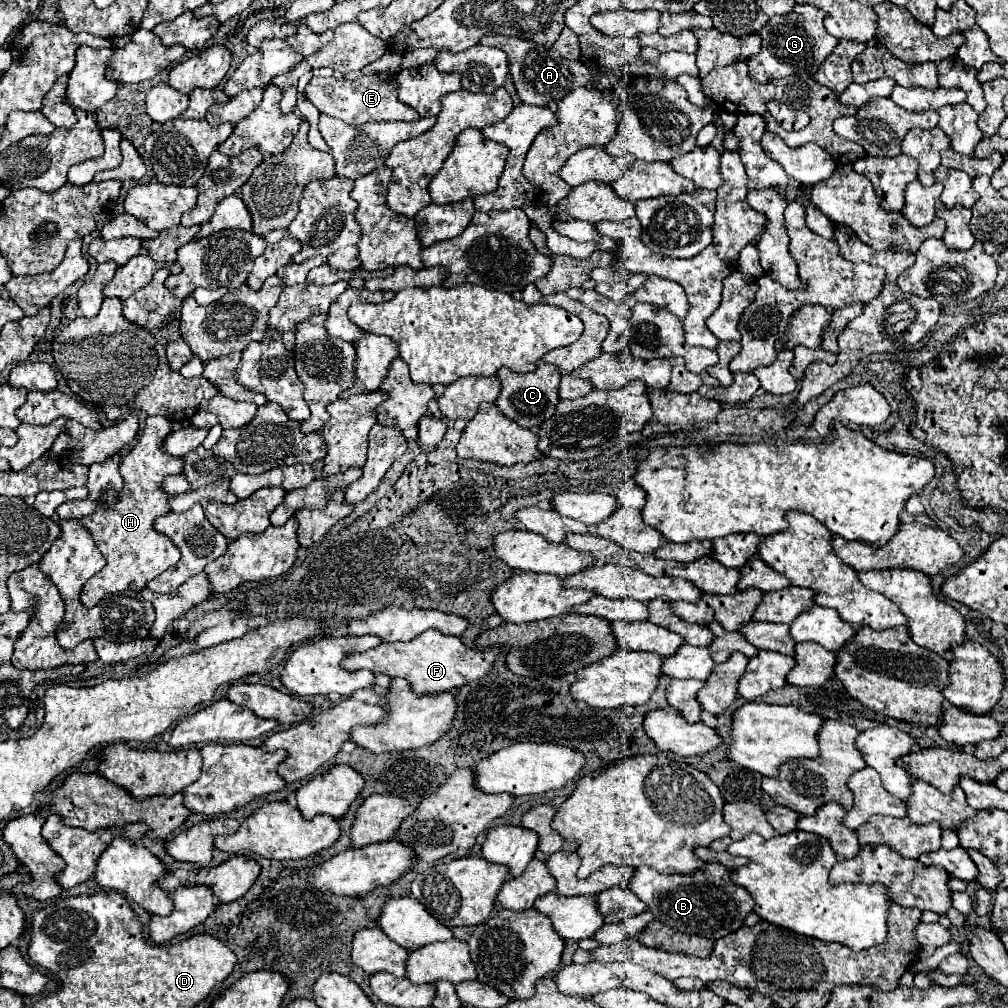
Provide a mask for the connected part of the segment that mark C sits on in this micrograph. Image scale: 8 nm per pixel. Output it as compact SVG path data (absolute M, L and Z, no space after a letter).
M540 360L538 368L530 374L518 374L510 368L500 368L498 378L502 382L502 392L494 402L506 418L524 426L524 428L538 428L544 420L548 420L556 412L558 404L558 386L560 386L560 370L554 364L546 364Z

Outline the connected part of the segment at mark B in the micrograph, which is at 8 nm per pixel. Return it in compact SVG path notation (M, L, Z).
M706 862L692 874L660 874L650 866L638 866L624 886L628 886L646 904L646 910L662 924L708 940L718 940L728 932L738 930L746 914L754 910L752 896L742 888L736 888L730 880L730 870L716 862Z

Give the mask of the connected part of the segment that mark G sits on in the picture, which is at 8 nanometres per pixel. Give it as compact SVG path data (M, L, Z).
M798 4L794 12L784 14L784 16L774 16L772 20L768 20L768 24L760 30L762 50L756 56L748 58L748 68L750 68L752 80L766 84L766 82L772 82L776 78L784 78L784 76L790 76L796 72L816 74L820 64L826 60L826 56L838 44L838 40L834 36L830 36L822 24L824 16L826 16L826 12L816 6Z

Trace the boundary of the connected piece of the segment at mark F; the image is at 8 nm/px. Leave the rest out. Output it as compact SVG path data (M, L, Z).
M426 630L418 638L410 642L382 642L380 646L346 656L340 666L346 670L360 670L366 668L374 674L386 674L390 678L400 676L410 682L412 692L416 694L432 694L432 692L450 692L452 688L460 688L460 684L468 684L488 668L492 668L492 660L496 658L500 650L498 648L486 648L486 650L472 650L462 644L458 636L446 636L440 630Z

